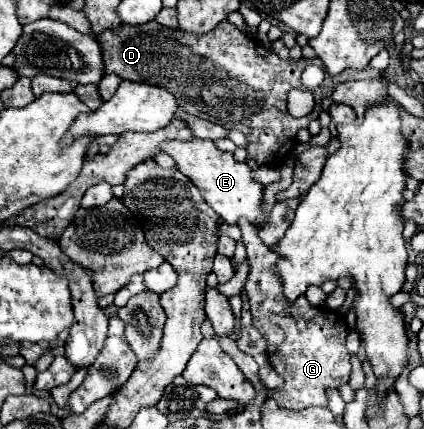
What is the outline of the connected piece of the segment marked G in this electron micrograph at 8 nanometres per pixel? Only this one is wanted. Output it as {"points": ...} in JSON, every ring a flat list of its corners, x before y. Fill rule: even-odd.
{"points":[[250,272,246,280,246,294,250,302,252,312,252,324,260,334,266,334,266,354,274,368,274,372,284,380,284,384,276,390,272,390,272,398,288,410,304,410,308,406,324,406,326,408,326,388,340,388,342,384,348,384,352,366,350,366,350,354,346,350,346,318,330,308,314,308,306,300,306,296,300,296,294,304,288,304,282,296,282,284,276,272]]}

